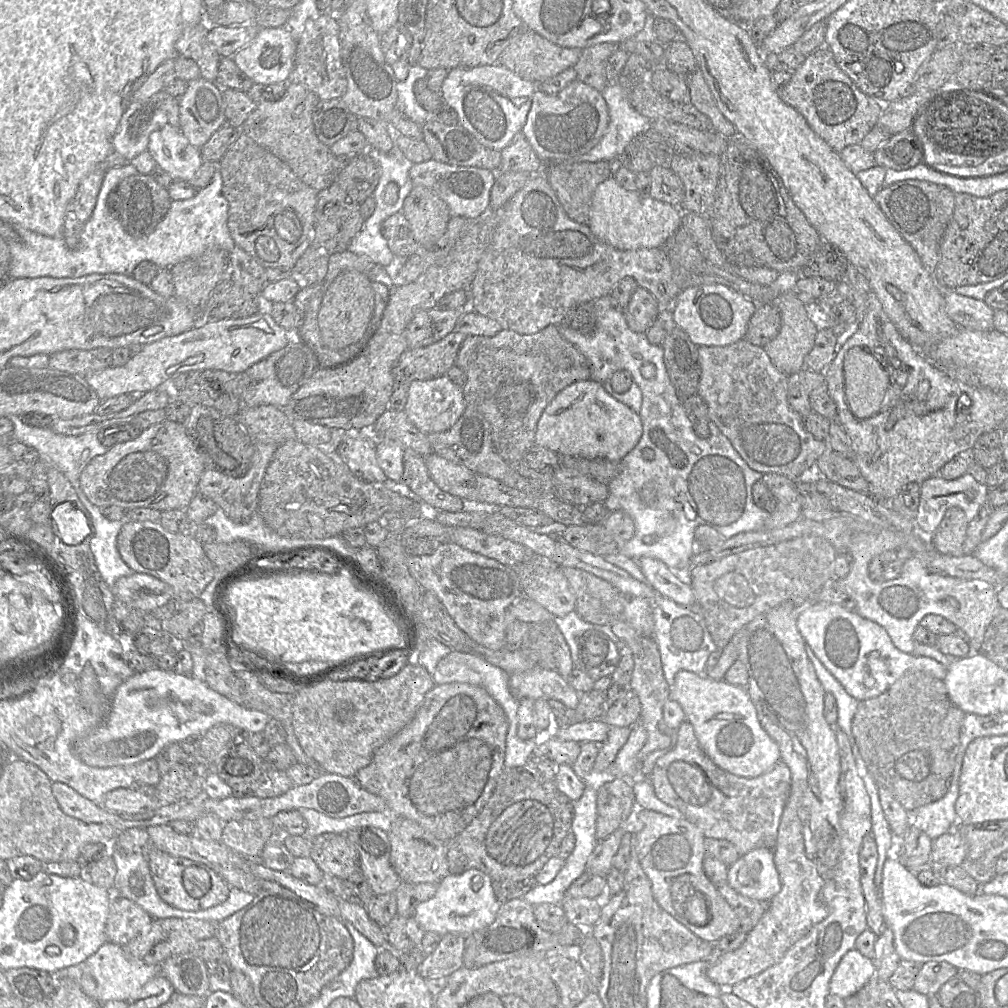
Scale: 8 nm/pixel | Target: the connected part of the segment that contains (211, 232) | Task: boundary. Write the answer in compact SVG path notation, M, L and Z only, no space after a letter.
M126 163L106 171L94 210L83 227L78 246L74 249L67 247L62 235L50 237L23 227L15 227L18 238L13 242L8 242L11 256L9 261L9 274L11 279L38 278L44 276L54 278L80 278L90 274L110 273L131 276L134 268L143 261L153 262L158 268L168 269L170 271L170 268L175 264L191 257L202 255L205 251L222 249L230 252L235 247L227 226L228 201L222 193L222 176L219 168L215 171L209 185L198 190L192 198L171 201L168 212L158 223L154 231L143 238L135 238L127 233L121 221L113 217L107 210L107 197L111 190L125 178L136 174L138 174L138 171L131 163Z

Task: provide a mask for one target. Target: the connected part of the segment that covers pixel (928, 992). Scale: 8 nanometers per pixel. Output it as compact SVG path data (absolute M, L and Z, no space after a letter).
M927 962L916 976L913 990L926 996L937 995L940 988L957 975L958 969L947 962Z

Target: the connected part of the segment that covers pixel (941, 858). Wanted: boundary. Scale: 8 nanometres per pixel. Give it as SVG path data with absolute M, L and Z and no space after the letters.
M957 829L933 840L931 860L945 866L961 866L968 853L968 844Z

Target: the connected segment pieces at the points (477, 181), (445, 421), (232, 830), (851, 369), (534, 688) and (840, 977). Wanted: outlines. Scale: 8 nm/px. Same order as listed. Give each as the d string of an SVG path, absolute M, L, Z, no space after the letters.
M434 159L413 164L410 169L413 185L427 187L448 206L451 217L474 219L489 210L490 192L496 179L496 171L477 167L462 167Z
M442 375L430 380L410 382L408 399L403 411L418 430L428 435L448 430L458 421L466 407L463 388L453 383L447 375Z
M273 818L231 820L223 824L221 842L243 857L258 858L274 832Z
M851 348L843 357L842 378L846 399L855 417L869 418L881 409L890 385L886 364L881 358L878 360L865 348Z
M541 667L509 675L509 689L518 700L558 700L570 709L575 709L580 699L580 694L557 670Z
M852 949L841 959L830 979L830 992L842 999L854 995L875 976L873 960Z

